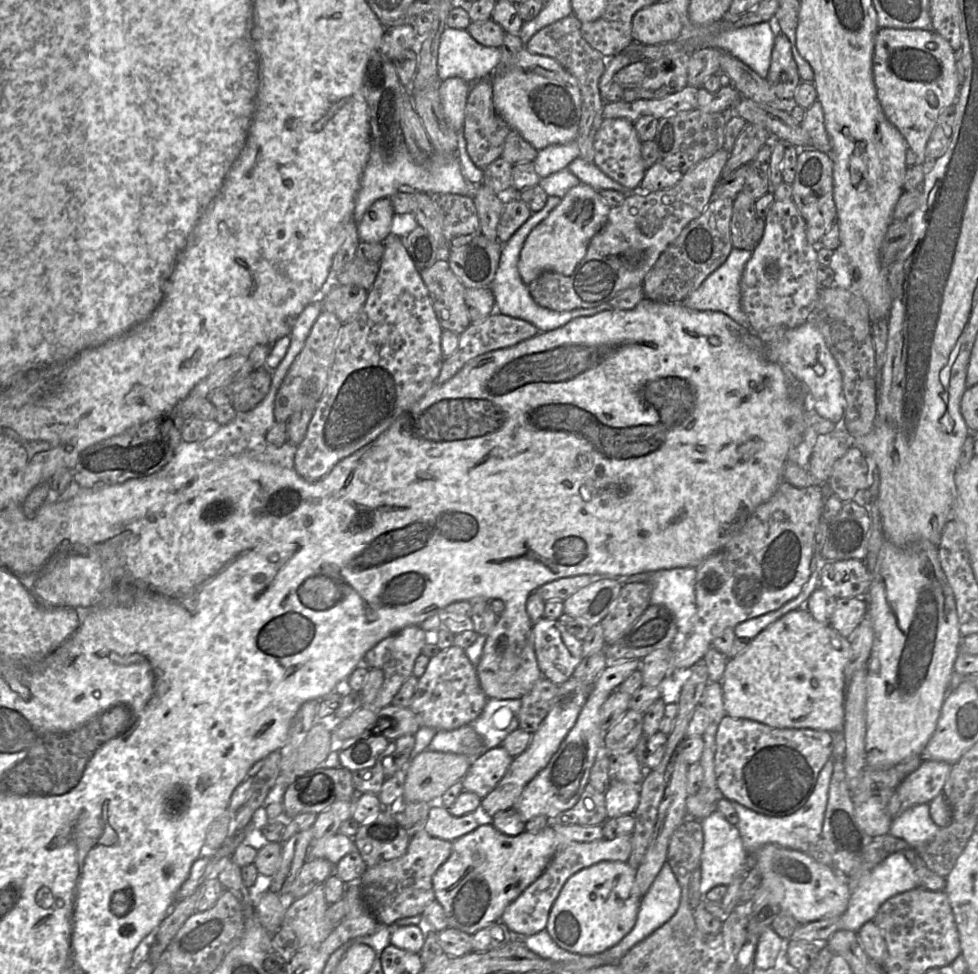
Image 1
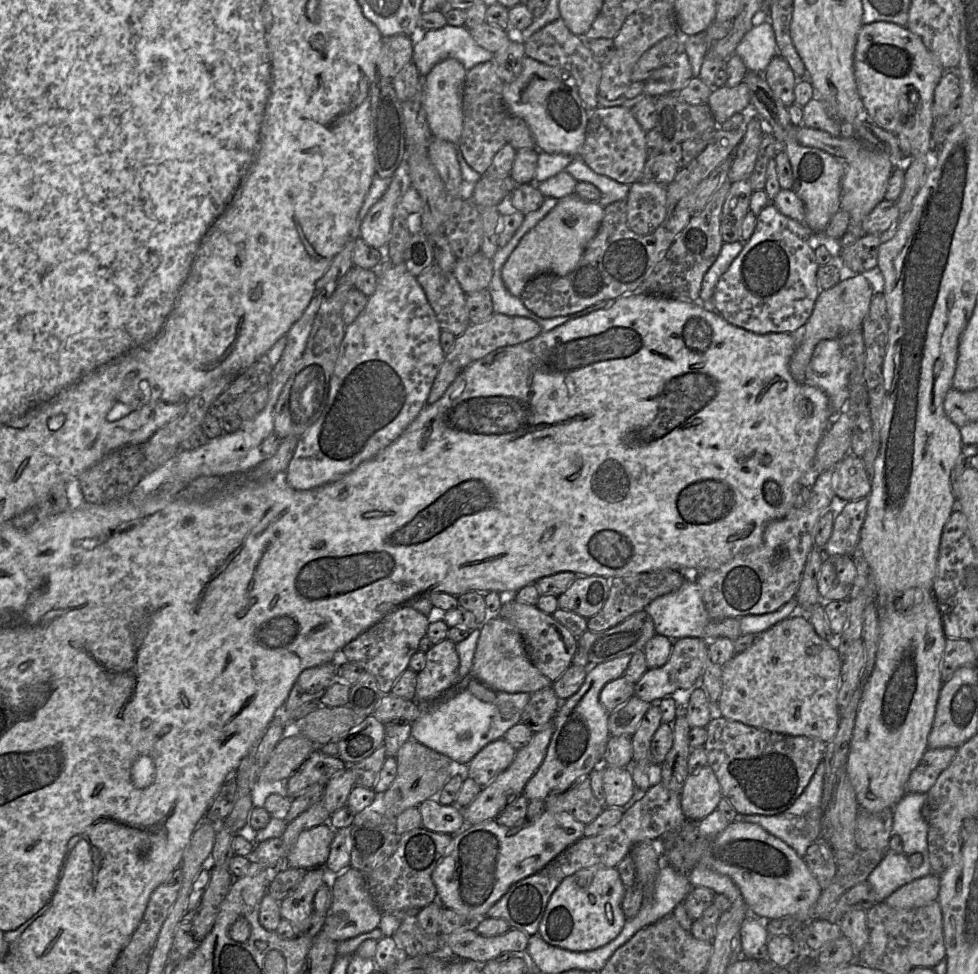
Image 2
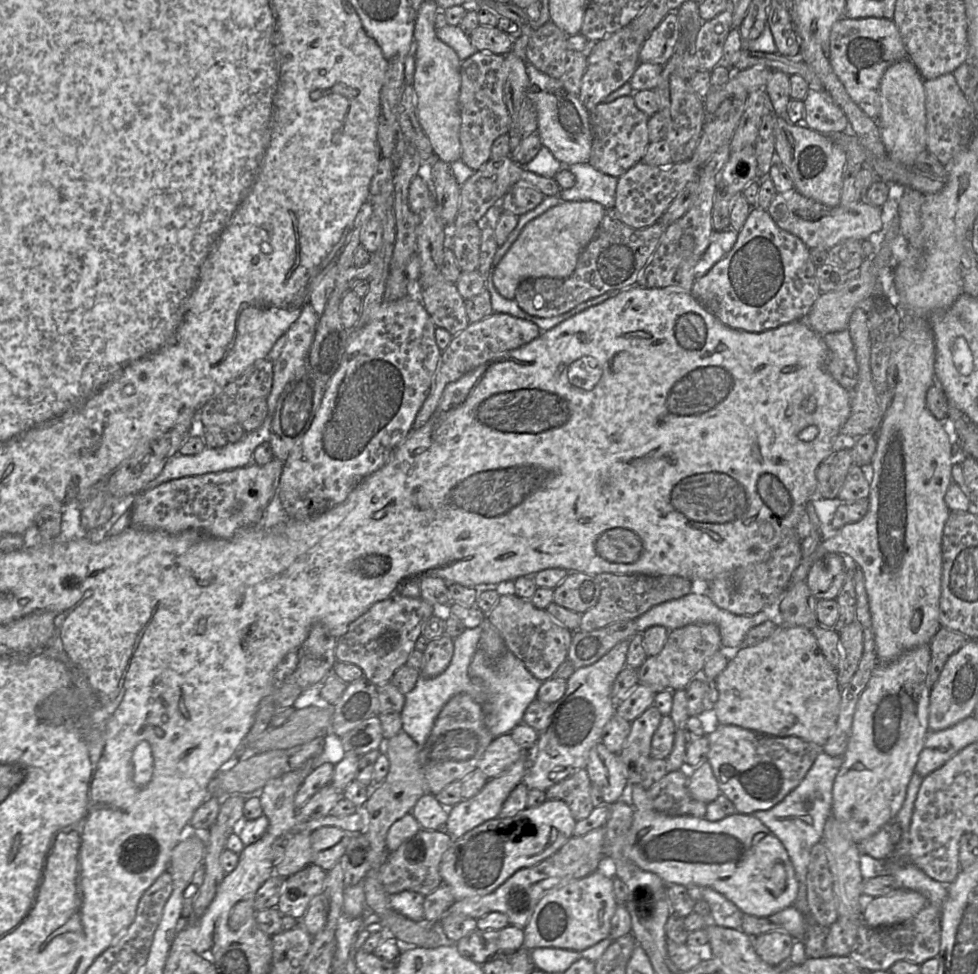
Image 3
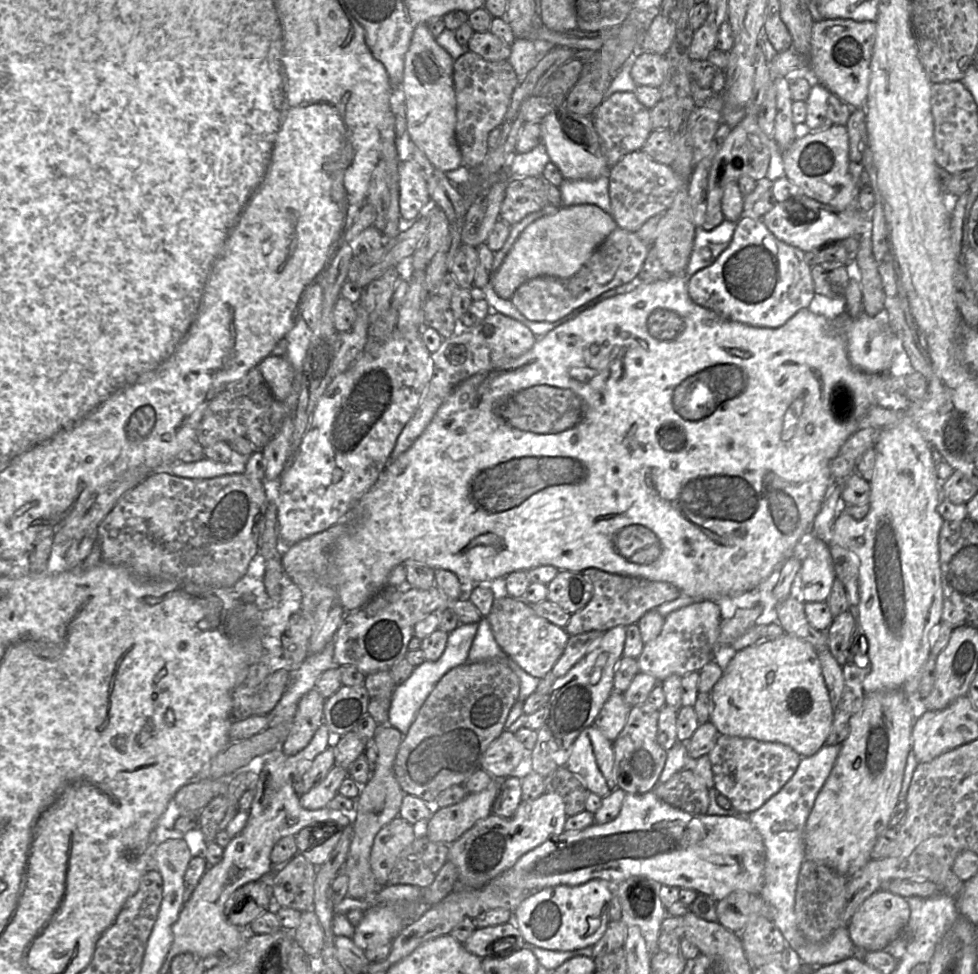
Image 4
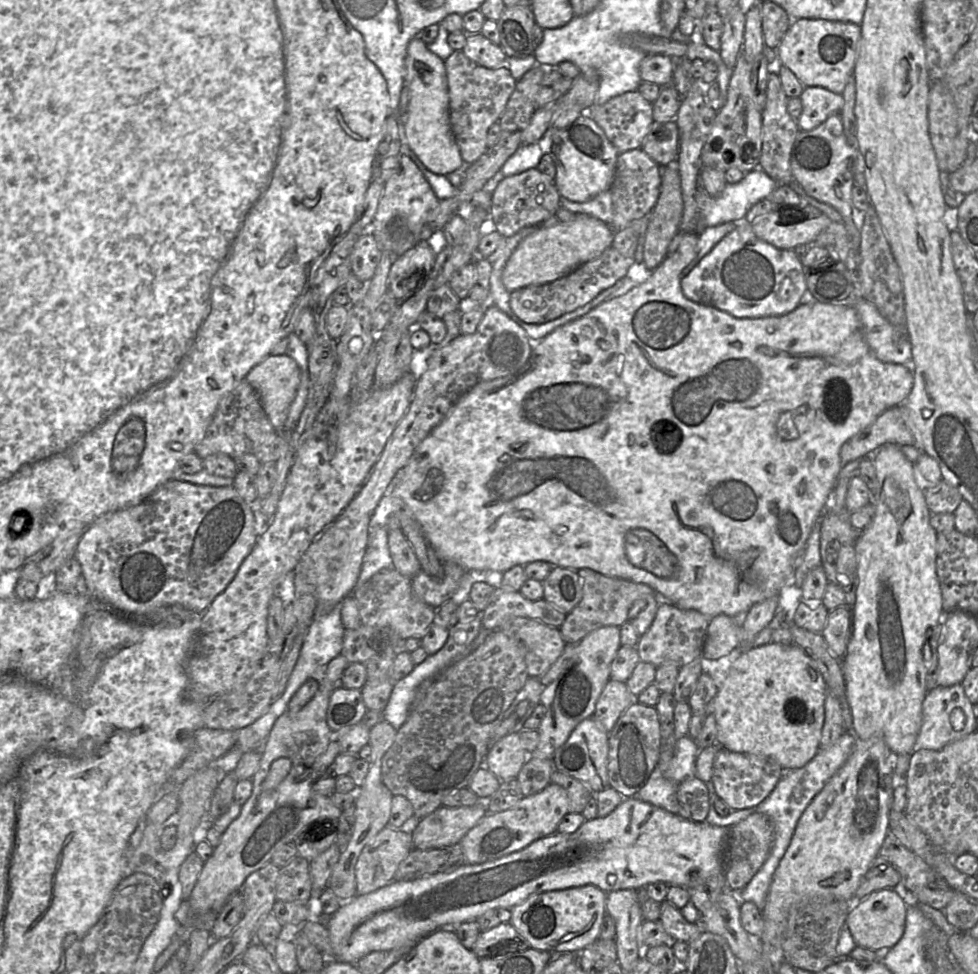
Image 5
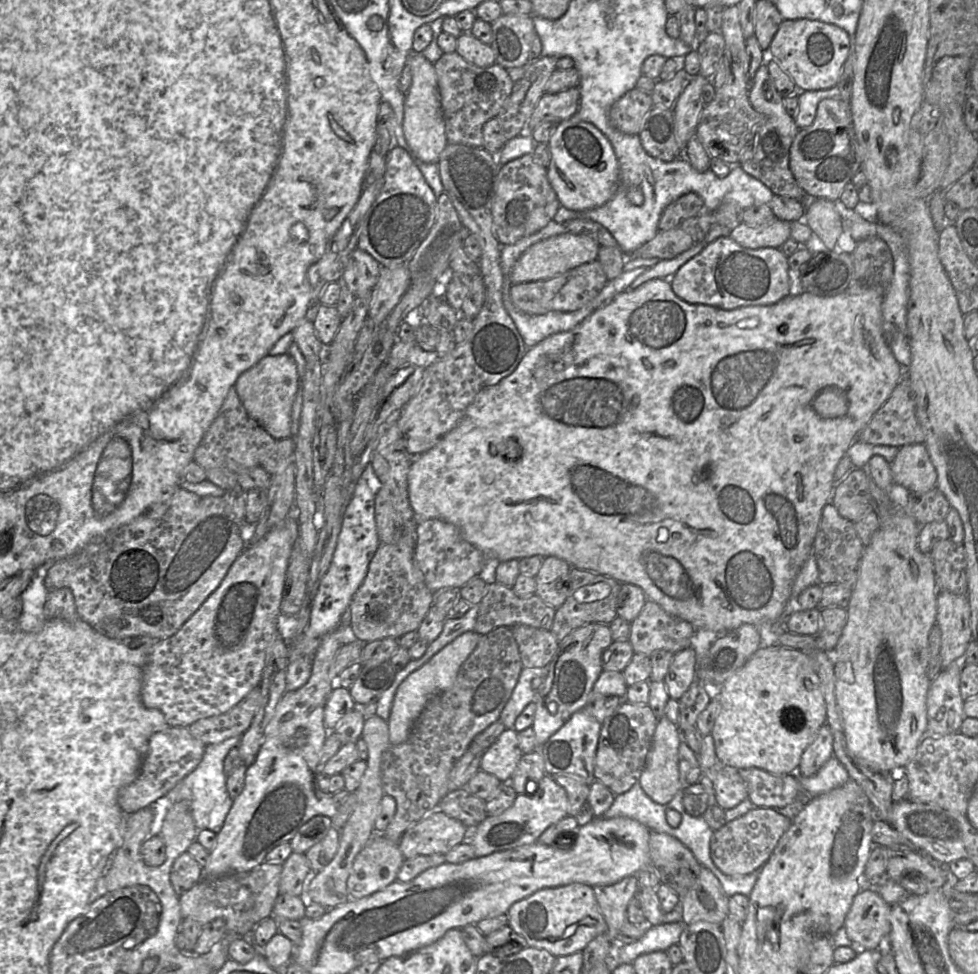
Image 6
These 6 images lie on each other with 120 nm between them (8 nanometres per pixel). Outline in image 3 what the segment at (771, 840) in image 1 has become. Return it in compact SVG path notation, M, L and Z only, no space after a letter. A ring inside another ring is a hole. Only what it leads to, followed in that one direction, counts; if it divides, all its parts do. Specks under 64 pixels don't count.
M820 750L801 783L780 803L769 810L752 813L752 816L761 821L785 847L799 882L799 891L793 907L805 915L808 915L806 874L810 852L816 843L822 841L825 822L831 815L833 784L841 764L841 757L832 757Z

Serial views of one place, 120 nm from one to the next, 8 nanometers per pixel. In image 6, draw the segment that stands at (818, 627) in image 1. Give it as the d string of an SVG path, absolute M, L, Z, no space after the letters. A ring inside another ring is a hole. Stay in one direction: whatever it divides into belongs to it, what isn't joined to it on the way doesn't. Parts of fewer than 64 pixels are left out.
M781 645L761 646L723 683L718 699L720 712L711 734L722 766L794 774L803 752L827 721L821 682L809 652Z

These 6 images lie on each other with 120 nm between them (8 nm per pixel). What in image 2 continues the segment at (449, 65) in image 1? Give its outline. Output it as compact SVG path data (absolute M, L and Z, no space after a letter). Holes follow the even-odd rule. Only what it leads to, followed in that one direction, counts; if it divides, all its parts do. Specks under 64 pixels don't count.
M447 24L437 30L419 32L414 40L412 62L417 67L421 79L425 77L437 63L447 58L458 60L468 71L477 64L492 60L494 54L479 46L465 26L455 27Z

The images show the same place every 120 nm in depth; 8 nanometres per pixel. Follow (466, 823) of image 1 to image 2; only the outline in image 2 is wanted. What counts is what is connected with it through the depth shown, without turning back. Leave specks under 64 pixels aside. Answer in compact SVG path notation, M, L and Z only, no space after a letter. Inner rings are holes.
M436 797L423 801L418 806L422 827L441 834L456 835L465 827L463 810L455 804L441 804Z

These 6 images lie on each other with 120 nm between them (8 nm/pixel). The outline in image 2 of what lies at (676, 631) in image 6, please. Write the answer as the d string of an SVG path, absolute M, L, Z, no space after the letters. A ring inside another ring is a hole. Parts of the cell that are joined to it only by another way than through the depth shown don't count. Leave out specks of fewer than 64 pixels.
M685 637L673 641L668 661L659 668L648 669L635 684L634 695L650 704L657 704L668 696L688 694L695 686L699 685L709 661L708 641L698 637Z

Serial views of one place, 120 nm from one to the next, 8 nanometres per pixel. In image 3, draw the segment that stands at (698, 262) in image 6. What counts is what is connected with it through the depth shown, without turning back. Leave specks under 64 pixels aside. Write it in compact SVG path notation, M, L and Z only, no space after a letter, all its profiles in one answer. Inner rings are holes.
M752 208L732 250L709 272L695 280L691 295L723 324L734 329L763 332L782 324L805 320L820 295L817 267L810 252L800 238L778 227L768 210Z

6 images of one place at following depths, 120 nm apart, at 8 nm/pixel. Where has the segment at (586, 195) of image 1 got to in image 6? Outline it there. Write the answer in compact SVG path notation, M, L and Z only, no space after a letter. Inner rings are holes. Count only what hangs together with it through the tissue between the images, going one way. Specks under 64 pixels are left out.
M564 233L531 245L515 262L511 271L513 284L551 279L597 259L600 245L589 236Z

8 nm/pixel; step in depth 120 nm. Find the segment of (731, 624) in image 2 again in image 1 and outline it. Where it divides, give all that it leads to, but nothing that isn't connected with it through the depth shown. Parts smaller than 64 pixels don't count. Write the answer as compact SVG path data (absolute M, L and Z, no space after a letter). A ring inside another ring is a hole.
M673 568L630 575L627 583L645 582L651 586L650 605L661 605L669 609L675 617L679 638L691 632L696 614L695 596L696 568Z

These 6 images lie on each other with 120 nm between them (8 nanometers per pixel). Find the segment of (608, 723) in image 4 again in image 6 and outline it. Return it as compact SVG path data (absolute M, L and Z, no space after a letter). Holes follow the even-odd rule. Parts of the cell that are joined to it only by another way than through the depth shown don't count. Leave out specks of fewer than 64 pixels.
M603 670L583 708L600 724L626 701L628 686L622 672Z

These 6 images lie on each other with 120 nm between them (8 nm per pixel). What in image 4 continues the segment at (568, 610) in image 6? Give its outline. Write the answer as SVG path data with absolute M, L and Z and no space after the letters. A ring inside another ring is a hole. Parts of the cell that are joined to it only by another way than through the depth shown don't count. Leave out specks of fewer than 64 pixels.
M587 568L581 573L591 581L594 591L586 606L571 614L569 622L564 628L570 636L594 630L607 631L618 625L627 627L637 623L648 611L681 596L680 590L669 582L622 576L597 568Z

